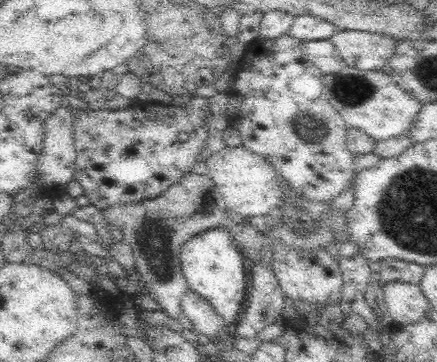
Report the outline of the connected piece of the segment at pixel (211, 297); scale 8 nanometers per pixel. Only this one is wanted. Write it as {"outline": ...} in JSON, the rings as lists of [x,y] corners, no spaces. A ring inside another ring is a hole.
{"outline":[[[225,228],[210,229],[193,236],[180,250],[180,263],[187,285],[202,298],[205,298],[214,307],[230,330],[241,317],[240,308],[246,298],[246,274],[244,273],[245,258],[236,250],[235,239]]]}

